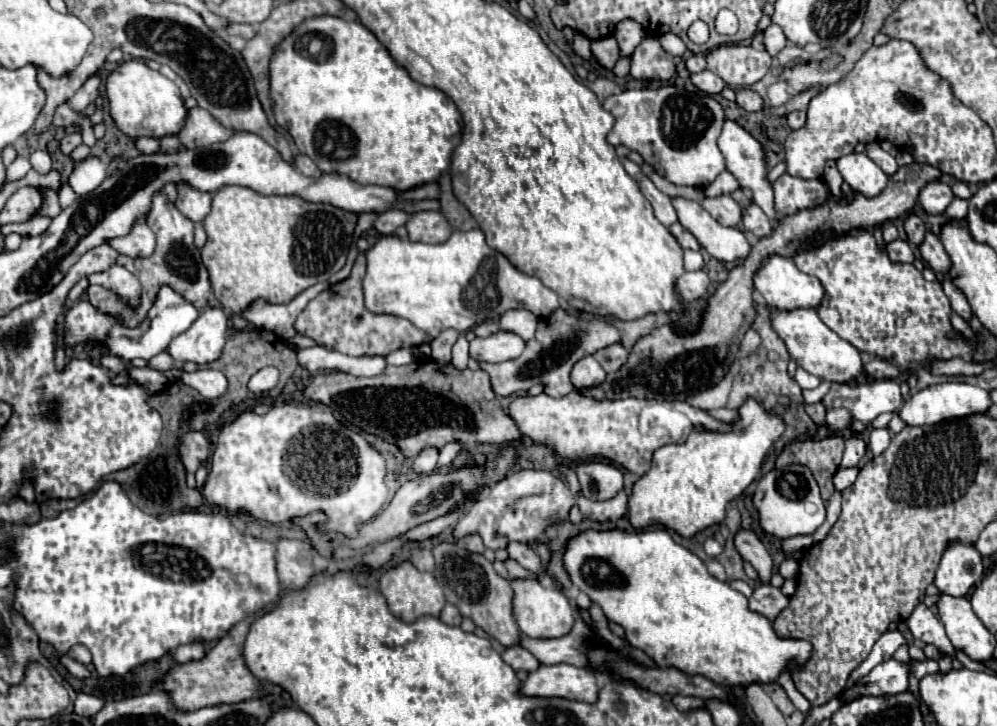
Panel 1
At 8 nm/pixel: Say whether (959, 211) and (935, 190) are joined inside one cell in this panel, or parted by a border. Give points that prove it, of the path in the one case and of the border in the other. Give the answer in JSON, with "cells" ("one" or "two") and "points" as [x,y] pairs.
{"cells":"two","points":[[945,214],[948,205],[950,205],[955,196]]}

